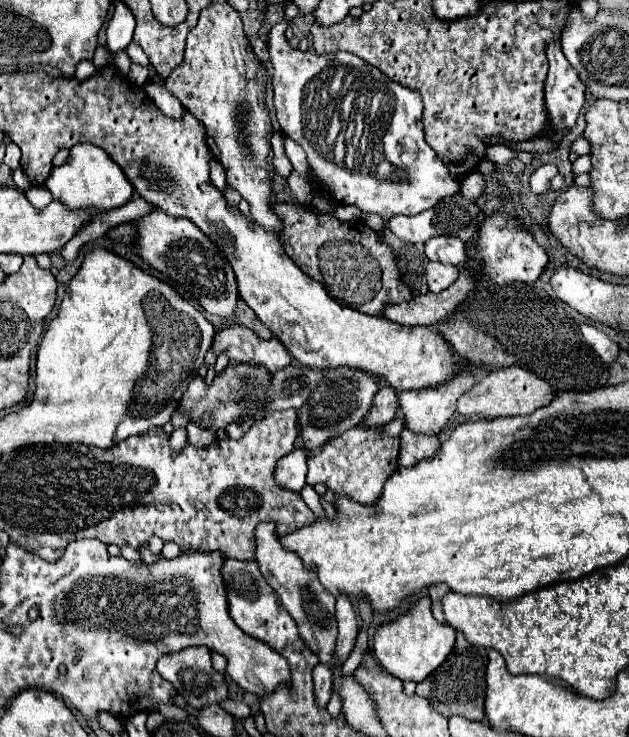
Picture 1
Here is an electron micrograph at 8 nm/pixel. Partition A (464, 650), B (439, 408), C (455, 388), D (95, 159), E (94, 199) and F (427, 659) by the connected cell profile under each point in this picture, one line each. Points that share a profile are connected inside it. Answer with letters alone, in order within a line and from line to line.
A
B C
D E
F

